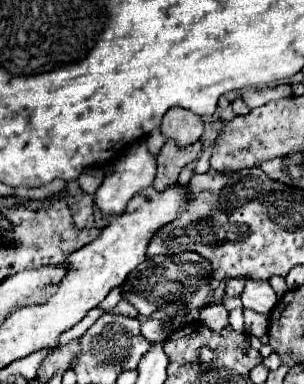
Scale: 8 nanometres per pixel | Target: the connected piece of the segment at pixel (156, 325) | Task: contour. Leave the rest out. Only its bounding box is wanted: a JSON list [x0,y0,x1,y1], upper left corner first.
[142,318,164,342]

